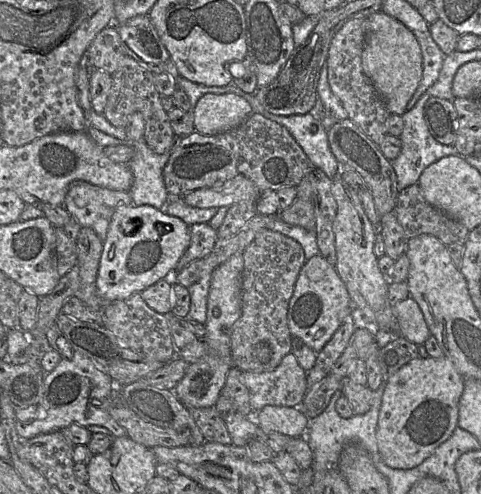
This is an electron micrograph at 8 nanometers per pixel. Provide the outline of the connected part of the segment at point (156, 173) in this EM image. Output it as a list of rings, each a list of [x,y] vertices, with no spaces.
[[[145,140],[131,143],[133,157],[127,162],[133,173],[133,183],[129,190],[132,205],[150,205],[160,208],[166,201],[168,192],[163,179],[163,169],[171,151],[157,154]]]

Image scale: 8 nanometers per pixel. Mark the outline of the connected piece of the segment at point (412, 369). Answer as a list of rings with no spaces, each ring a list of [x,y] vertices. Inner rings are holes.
[[[446,356],[416,358],[387,380],[379,410],[376,440],[382,461],[391,468],[420,465],[458,426],[459,400],[465,377]]]

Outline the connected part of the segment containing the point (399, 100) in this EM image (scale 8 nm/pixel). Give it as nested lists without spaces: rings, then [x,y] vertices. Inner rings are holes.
[[[381,10],[367,17],[362,68],[391,114],[403,115],[422,78],[422,52],[414,34],[400,21]]]

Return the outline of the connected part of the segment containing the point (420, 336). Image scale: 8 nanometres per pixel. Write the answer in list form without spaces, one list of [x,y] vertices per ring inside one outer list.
[[[409,296],[395,304],[394,312],[400,335],[416,345],[423,345],[431,332],[418,303]]]

